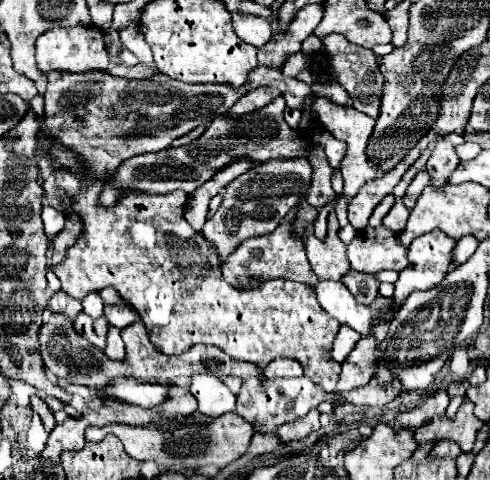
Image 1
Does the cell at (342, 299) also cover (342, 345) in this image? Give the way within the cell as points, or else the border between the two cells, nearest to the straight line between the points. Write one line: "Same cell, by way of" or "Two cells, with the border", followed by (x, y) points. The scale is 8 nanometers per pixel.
Two cells, with the border (341, 325), (346, 325), (350, 328), (353, 328), (356, 332), (359, 332), (361, 334), (361, 337)

